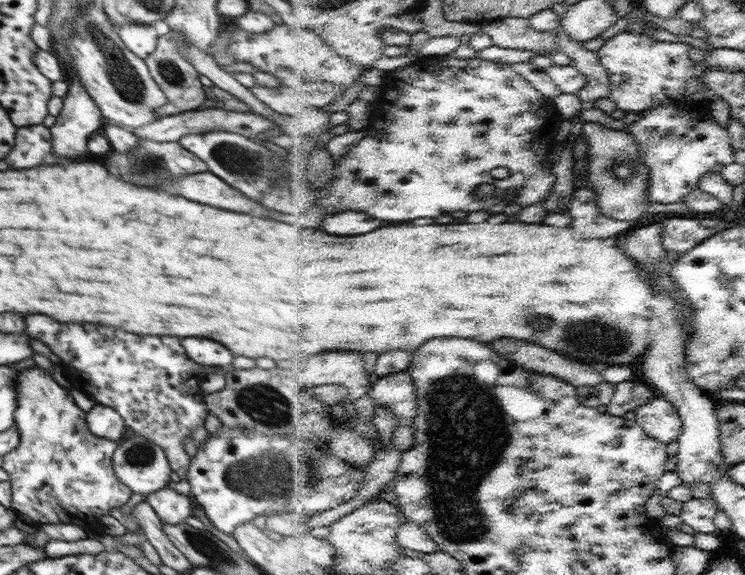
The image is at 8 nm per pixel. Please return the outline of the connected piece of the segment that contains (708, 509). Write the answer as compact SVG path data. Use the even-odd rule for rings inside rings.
M706 496L706 498L694 497L684 503L683 513L680 517L686 524L693 527L696 532L719 533L718 526L716 526L718 509L720 509L719 502L714 496Z

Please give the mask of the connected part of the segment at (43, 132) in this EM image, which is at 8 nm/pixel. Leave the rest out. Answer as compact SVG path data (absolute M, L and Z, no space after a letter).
M44 124L17 127L12 150L2 160L10 162L10 169L30 169L38 167L45 158L52 154L52 132Z

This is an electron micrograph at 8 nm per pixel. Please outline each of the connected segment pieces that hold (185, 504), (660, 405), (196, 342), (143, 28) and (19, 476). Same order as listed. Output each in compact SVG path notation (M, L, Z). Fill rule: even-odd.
M168 486L150 493L146 502L152 506L162 523L177 525L192 516L195 507L190 495L184 495Z
M656 396L635 411L637 421L648 434L672 444L684 434L684 418L674 403L664 397Z
M184 338L182 346L192 361L204 366L231 366L234 360L234 354L228 348L208 338Z
M126 24L117 29L122 42L138 58L145 60L148 54L152 54L157 46L158 34L153 25L148 24Z
M29 367L20 370L20 376L16 377L16 392L18 392L18 405L16 405L16 412L14 413L14 424L16 424L16 430L20 434L19 446L12 450L8 455L3 457L2 468L8 473L9 480L11 481L11 503L12 510L14 510L17 516L24 514L30 517L32 520L38 522L39 524L56 524L66 522L66 513L76 514L78 512L84 512L84 514L92 514L92 516L104 516L105 514L110 514L112 508L121 508L128 502L130 496L133 492L124 484L120 482L120 478L116 476L114 468L112 468L112 457L118 447L118 442L113 440L108 440L107 438L100 438L94 436L88 429L86 422L86 413L84 410L80 410L78 405L75 403L73 396L71 395L70 389L63 387L56 379L52 378L52 375L46 370L40 369L38 367Z

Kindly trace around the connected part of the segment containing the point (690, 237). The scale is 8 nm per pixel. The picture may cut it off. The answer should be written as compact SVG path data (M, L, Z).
M670 218L665 223L664 243L668 250L687 253L703 244L708 238L719 234L724 226L707 226L696 218Z

